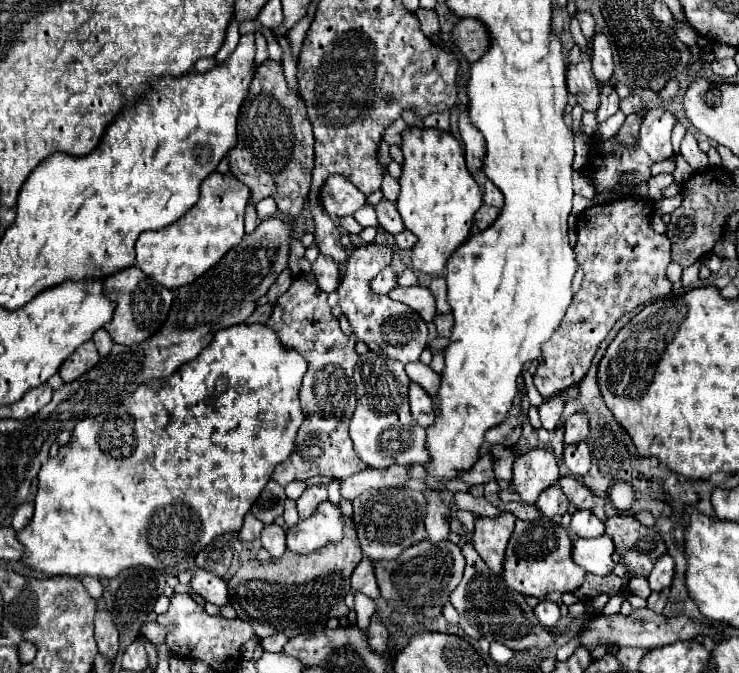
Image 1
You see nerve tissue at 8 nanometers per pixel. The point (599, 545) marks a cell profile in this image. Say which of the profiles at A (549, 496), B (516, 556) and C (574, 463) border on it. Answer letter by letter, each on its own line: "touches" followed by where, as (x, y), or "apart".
A: apart
B: touches (573, 559)
C: apart

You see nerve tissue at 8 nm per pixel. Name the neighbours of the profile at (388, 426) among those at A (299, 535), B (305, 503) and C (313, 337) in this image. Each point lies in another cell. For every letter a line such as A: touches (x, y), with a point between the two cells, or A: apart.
A: apart
B: apart
C: touches (352, 415)

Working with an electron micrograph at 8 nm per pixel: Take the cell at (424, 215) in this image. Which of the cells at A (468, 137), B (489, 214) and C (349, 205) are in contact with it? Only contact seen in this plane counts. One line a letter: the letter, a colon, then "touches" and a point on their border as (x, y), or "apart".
A: touches (464, 157)
B: touches (475, 214)
C: apart

